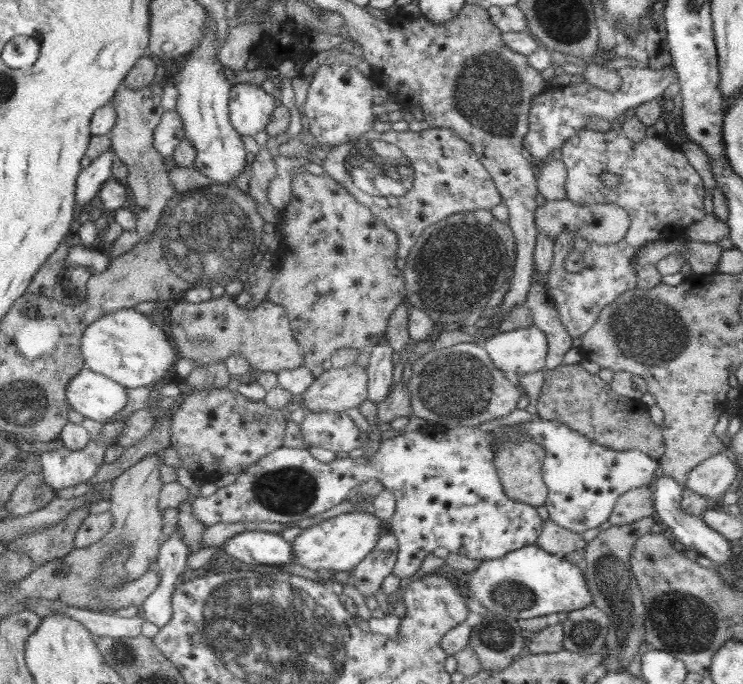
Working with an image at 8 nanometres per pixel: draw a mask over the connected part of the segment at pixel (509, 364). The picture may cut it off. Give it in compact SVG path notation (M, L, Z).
M534 326L488 337L483 348L494 367L504 375L510 375L510 380L545 370L548 339Z

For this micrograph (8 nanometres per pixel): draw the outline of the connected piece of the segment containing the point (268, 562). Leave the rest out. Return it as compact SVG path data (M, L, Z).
M264 531L239 532L225 542L225 553L236 562L252 564L252 566L280 566L292 564L295 560L291 542L282 538L281 534Z

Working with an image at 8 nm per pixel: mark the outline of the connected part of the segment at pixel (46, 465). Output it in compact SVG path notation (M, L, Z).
M125 419L112 423L103 423L100 439L98 441L90 440L90 443L82 451L67 451L65 448L52 450L52 452L42 452L37 458L42 464L42 479L54 491L60 491L62 488L70 488L76 484L89 481L98 472L100 465L104 463L105 452L108 446L116 443L118 434L125 429Z

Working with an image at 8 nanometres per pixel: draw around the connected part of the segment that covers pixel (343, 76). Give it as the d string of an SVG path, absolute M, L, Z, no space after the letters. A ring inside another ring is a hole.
M348 63L320 65L312 77L312 82L307 90L307 100L304 104L304 116L308 118L308 130L315 136L318 145L338 146L346 142L355 142L361 136L373 129L376 116L372 113L376 92L372 90L374 81Z

